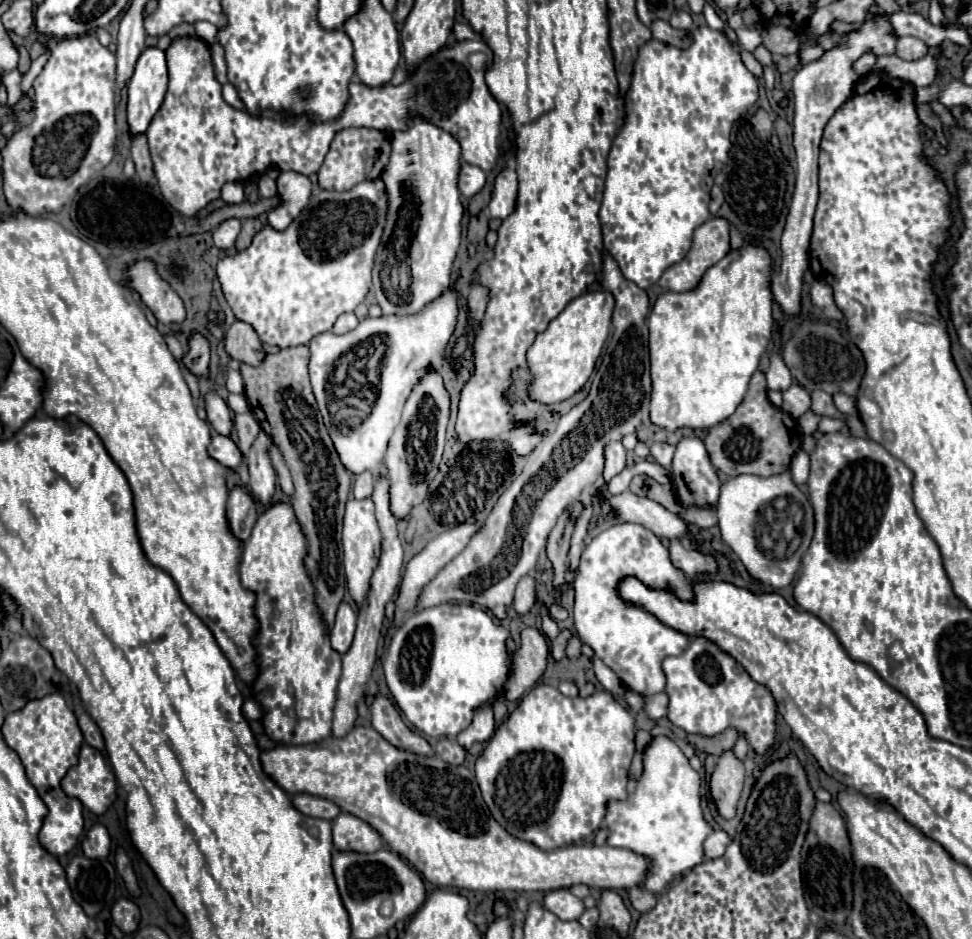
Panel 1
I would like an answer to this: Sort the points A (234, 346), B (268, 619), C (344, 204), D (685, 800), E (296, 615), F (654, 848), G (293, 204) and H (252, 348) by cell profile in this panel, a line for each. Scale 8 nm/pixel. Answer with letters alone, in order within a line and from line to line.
A H
B E
C
D F
G

